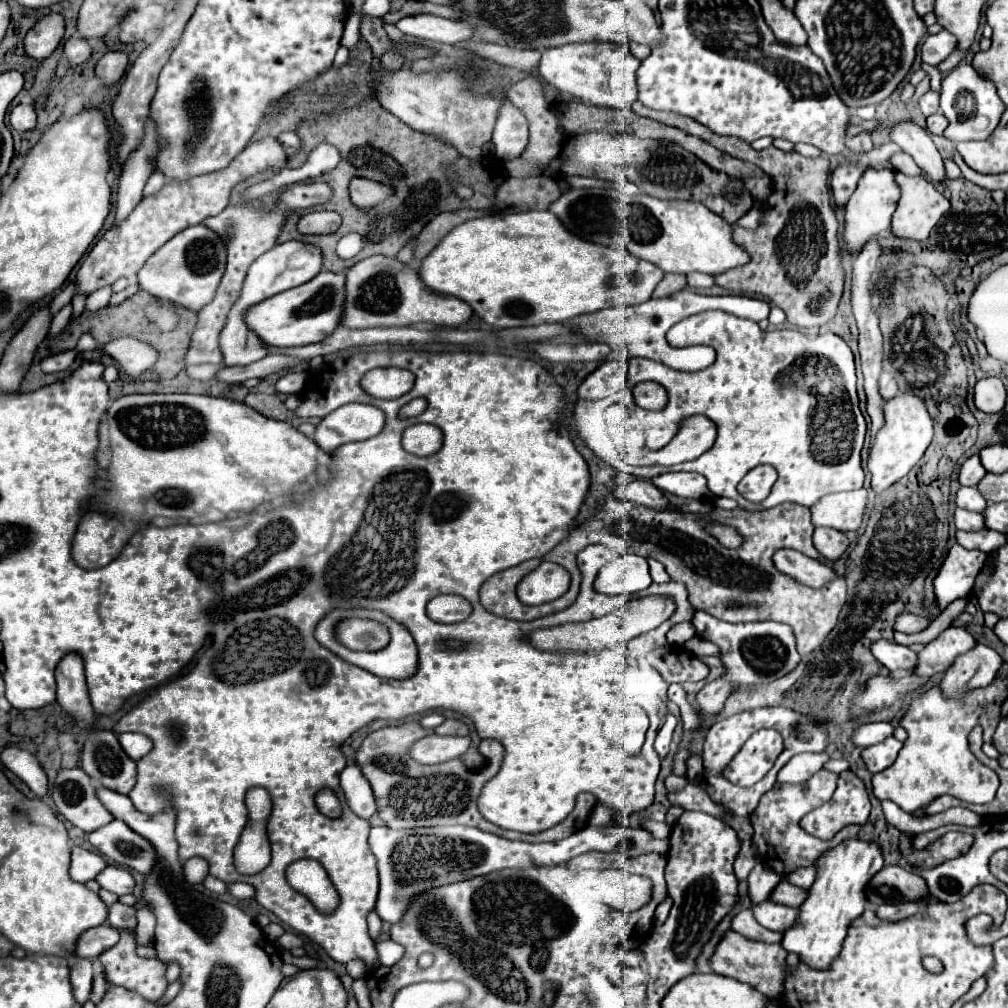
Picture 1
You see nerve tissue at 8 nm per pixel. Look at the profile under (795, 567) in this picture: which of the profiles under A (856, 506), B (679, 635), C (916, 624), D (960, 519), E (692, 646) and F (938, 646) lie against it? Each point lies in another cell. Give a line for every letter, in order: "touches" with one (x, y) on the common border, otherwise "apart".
A: apart
B: apart
C: apart
D: apart
E: apart
F: apart

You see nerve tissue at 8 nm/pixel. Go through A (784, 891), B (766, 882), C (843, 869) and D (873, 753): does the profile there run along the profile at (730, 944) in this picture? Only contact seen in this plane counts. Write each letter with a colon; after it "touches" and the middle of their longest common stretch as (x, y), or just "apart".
A: apart
B: apart
C: touches (784, 947)
D: apart

